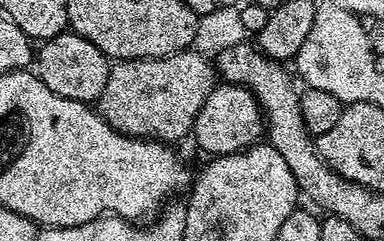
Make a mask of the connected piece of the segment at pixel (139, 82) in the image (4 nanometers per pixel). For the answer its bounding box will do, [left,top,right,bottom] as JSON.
[98,48,218,144]

